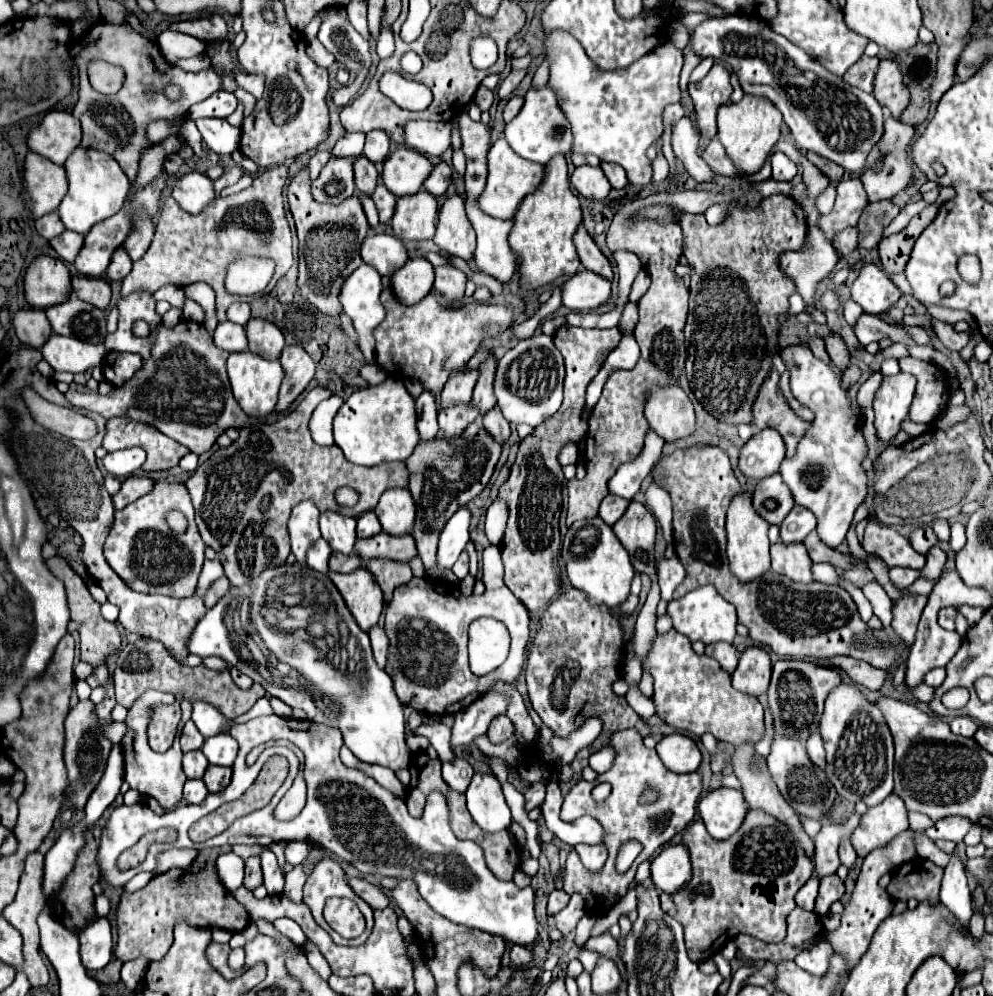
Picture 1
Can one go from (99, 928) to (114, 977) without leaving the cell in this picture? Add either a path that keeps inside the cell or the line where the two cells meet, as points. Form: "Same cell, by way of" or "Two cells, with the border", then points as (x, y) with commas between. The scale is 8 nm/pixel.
Two cells, with the border (88, 971), (99, 971), (102, 968), (105, 968), (105, 966), (107, 966), (107, 964), (114, 957)

